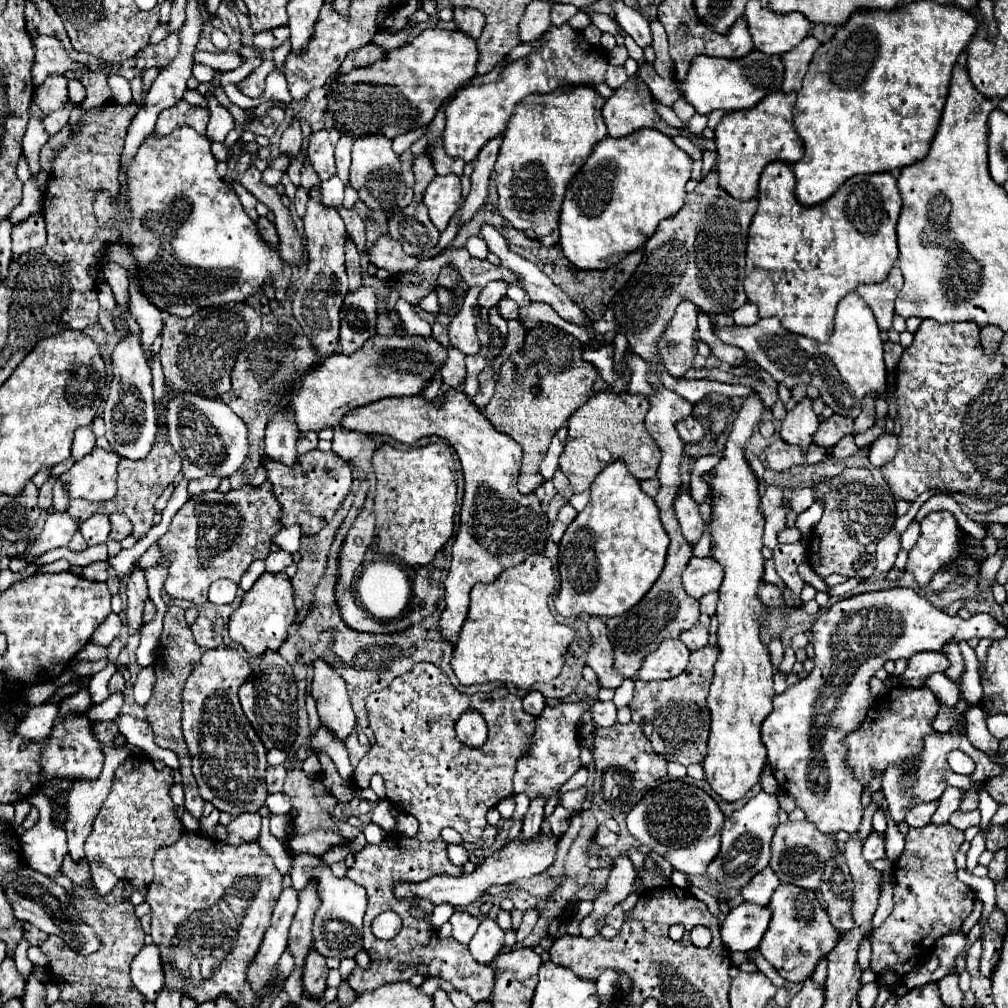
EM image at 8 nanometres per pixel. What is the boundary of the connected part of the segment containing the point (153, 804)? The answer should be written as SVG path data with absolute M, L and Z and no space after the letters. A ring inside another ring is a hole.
M134 755L116 771L112 791L94 819L92 833L84 843L92 881L100 895L108 895L118 879L130 879L136 887L146 887L154 877L152 857L156 849L180 839L184 827L176 817L176 805L170 797L172 785L172 769L158 771L146 757Z

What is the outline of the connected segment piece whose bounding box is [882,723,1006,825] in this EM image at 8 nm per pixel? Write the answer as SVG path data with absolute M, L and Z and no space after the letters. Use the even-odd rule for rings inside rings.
M956 723L952 727L950 733L940 733L940 735L928 735L924 739L924 751L922 751L922 759L916 759L912 761L910 765L904 765L904 767L888 767L886 769L886 775L882 777L882 791L888 799L888 811L894 819L894 823L902 823L906 813L916 807L918 803L928 803L928 801L936 801L942 791L946 789L946 783L940 783L940 773L946 773L948 769L948 763L946 763L946 755L952 751L952 749L960 749L964 751L966 755L970 755L976 763L976 769L974 769L974 781L988 781L996 775L1002 775L1002 771L1006 771L1006 765L1002 763L994 763L988 759L988 755L976 747L972 747L972 743L968 741L966 735L960 735L958 731L960 723Z

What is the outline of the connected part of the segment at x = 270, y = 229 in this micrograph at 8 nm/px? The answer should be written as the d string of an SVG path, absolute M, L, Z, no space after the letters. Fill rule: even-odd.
M258 217L256 225L258 225L258 231L262 233L262 237L264 237L268 243L274 243L274 245L278 243L278 233L276 233L274 223L270 223L266 217Z

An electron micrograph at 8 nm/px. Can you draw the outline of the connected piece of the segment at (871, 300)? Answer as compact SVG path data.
M894 267L882 283L864 283L858 285L858 295L872 307L872 313L878 321L878 327L888 331L894 317L894 299L902 289L902 271Z

